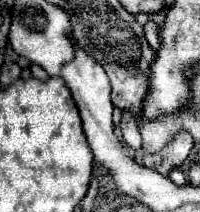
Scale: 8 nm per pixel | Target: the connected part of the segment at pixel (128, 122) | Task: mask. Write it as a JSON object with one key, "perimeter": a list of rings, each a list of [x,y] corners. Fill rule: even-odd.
{"perimeter":[[[122,112],[122,122],[120,122],[120,128],[122,128],[122,136],[124,136],[124,142],[130,146],[130,148],[134,148],[134,150],[138,150],[138,140],[140,140],[140,126],[138,126],[140,122],[138,120],[134,120],[134,116],[132,116],[132,112]]]}

